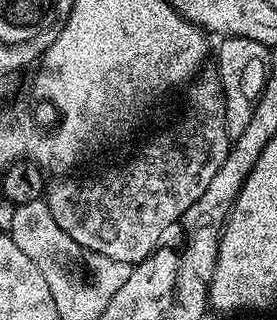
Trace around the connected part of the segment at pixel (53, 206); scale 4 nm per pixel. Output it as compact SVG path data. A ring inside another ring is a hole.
M208 68L196 75L187 87L188 99L184 102L184 115L181 116L180 122L173 124L169 130L164 130L161 134L156 134L125 166L116 166L113 170L105 172L101 178L84 178L79 182L78 179L72 178L76 176L64 176L61 182L51 183L50 189L46 194L46 201L50 208L50 216L54 216L54 220L58 224L58 228L62 228L62 232L66 232L66 236L77 247L80 246L84 250L89 250L90 253L96 254L100 258L109 258L112 262L121 264L135 264L146 260L156 249L161 245L160 242L164 238L164 233L171 228L172 225L179 223L183 219L186 208L190 208L190 204L194 204L194 200L198 200L198 196L202 196L202 192L206 192L206 188L210 185L210 180L214 180L214 175L217 174L218 168L222 168L222 160L226 160L230 139L226 132L226 124L224 123L224 93L222 92L222 84L220 83L220 75L215 69Z

